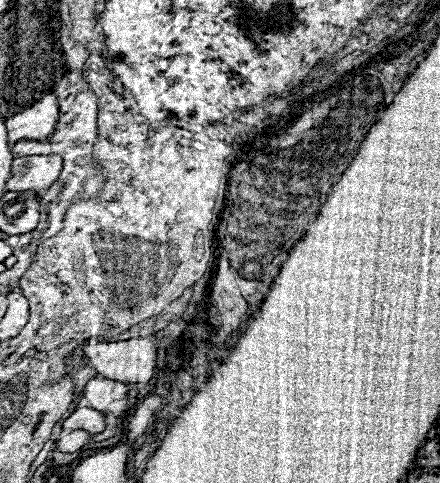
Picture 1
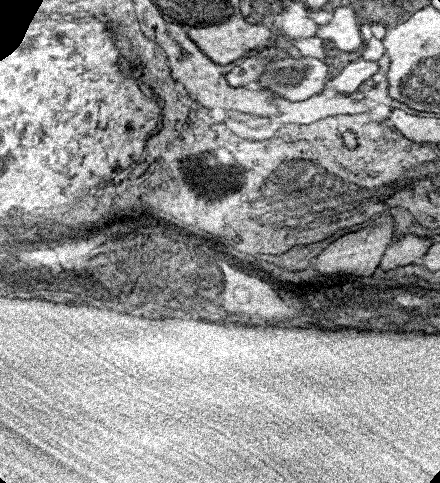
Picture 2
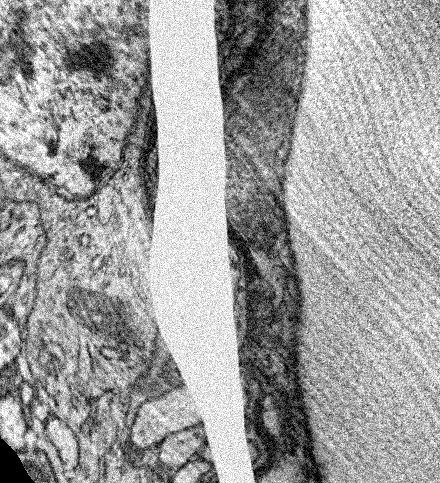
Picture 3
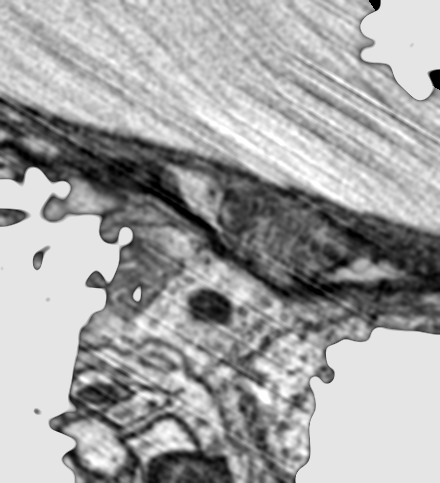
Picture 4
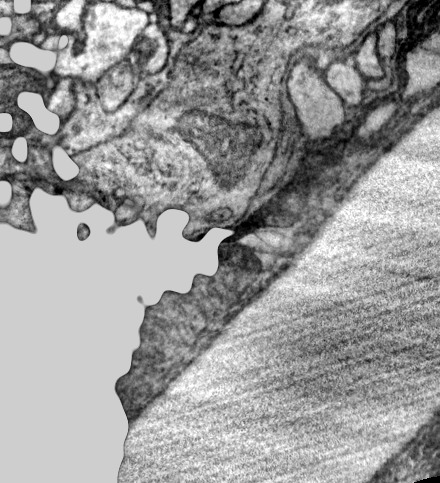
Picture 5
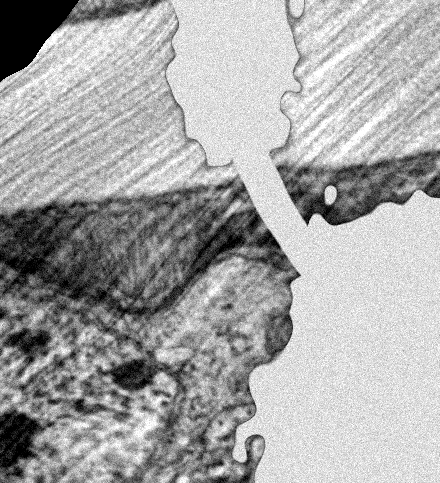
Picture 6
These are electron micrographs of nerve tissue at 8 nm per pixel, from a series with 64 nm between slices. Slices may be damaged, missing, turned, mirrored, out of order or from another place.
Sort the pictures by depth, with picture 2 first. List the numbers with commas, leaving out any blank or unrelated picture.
2, 4, 1, 5, 3, 6

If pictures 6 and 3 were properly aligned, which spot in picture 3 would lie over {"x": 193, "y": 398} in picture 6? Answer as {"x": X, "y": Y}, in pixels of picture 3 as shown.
{"x": 62, "y": 207}

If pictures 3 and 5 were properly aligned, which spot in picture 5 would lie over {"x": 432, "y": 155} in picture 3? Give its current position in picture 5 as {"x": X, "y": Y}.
{"x": 326, "y": 438}

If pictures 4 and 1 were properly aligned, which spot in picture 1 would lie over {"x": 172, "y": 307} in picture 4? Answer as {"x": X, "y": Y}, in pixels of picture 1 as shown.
{"x": 146, "y": 216}

